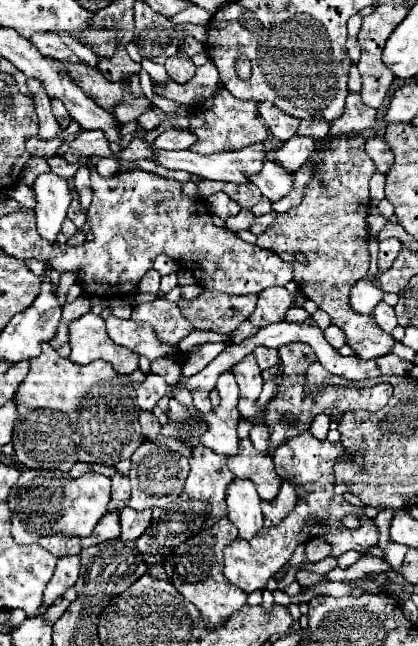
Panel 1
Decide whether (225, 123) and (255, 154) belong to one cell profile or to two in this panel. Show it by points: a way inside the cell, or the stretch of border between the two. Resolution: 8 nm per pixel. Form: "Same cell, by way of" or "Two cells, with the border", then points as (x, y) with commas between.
Two cells, with the border (189, 149), (196, 153), (207, 155), (238, 150), (240, 147), (250, 146), (257, 142), (265, 142)

